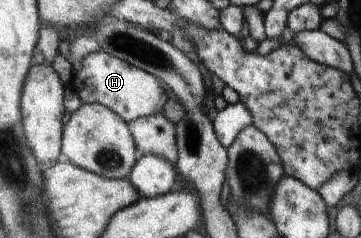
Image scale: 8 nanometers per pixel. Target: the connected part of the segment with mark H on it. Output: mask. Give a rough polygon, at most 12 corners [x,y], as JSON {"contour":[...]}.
{"contour":[[102,51],[70,86],[126,124],[160,115],[157,77]]}

